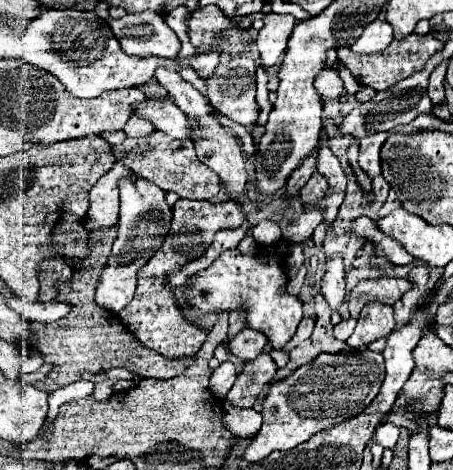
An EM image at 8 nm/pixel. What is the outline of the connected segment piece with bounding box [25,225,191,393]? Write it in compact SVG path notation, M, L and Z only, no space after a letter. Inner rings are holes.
M117 225L113 227L105 227L103 231L91 231L89 233L89 247L91 247L91 253L89 257L81 259L81 267L75 267L73 271L73 277L69 283L65 285L59 285L59 295L57 295L57 301L65 301L65 303L73 303L73 311L65 317L65 319L59 319L57 323L53 325L45 325L45 323L29 323L31 331L35 333L33 339L29 339L29 343L25 343L25 347L33 347L33 349L39 349L43 355L45 355L45 361L47 363L53 363L57 369L53 373L49 373L49 377L45 381L39 381L35 383L37 389L45 389L47 393L55 391L55 389L61 389L65 385L71 385L71 383L77 383L81 381L81 373L97 373L97 371L109 371L113 367L125 367L129 371L135 371L137 375L141 377L155 377L155 379L171 379L175 375L181 375L185 367L189 367L191 363L191 357L185 357L185 359L169 359L165 355L157 355L155 351L143 347L137 339L133 339L133 335L129 333L129 329L117 319L117 313L111 313L111 311L105 311L103 307L99 307L95 303L95 287L99 283L99 277L107 265L107 259L111 255L111 245L117 237Z

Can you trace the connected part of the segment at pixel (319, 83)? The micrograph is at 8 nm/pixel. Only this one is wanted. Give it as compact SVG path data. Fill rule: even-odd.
M321 69L321 73L315 77L313 87L325 99L335 99L343 93L343 81L335 69Z

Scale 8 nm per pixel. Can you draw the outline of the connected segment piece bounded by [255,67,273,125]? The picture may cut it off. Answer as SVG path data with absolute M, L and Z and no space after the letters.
M257 67L257 105L259 105L259 125L267 123L267 115L271 111L271 101L269 101L269 93L267 93L267 69L265 67Z

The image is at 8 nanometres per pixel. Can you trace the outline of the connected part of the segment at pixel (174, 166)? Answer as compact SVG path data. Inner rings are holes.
M155 131L149 139L125 139L121 145L113 145L117 161L123 161L139 177L155 183L163 191L173 191L185 199L205 199L209 201L221 189L221 179L205 163L199 161L195 143L189 139L171 139L163 131Z

